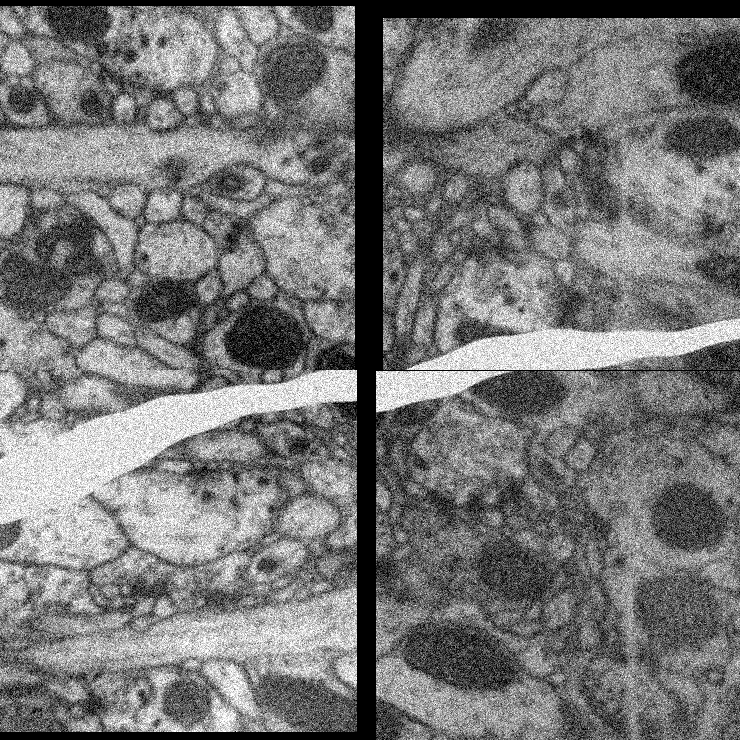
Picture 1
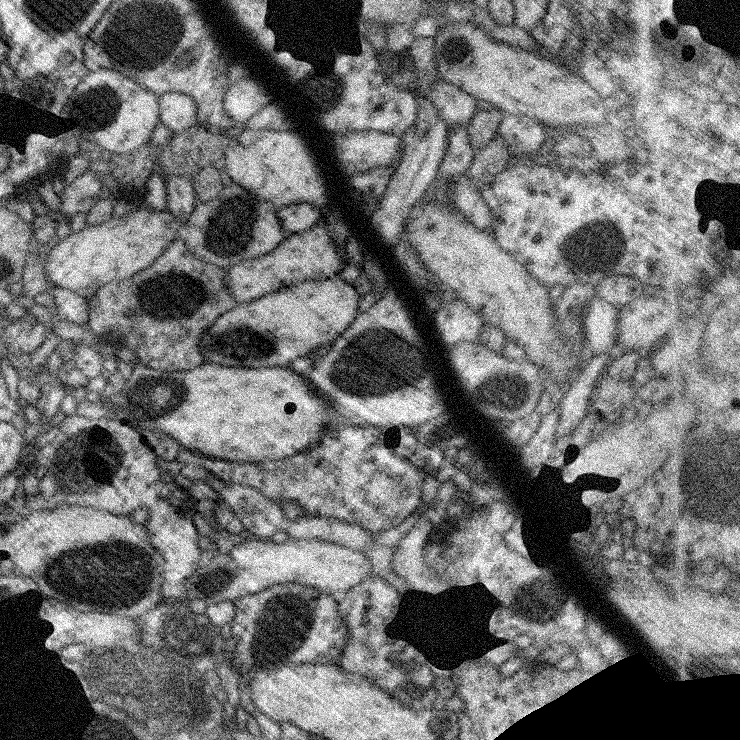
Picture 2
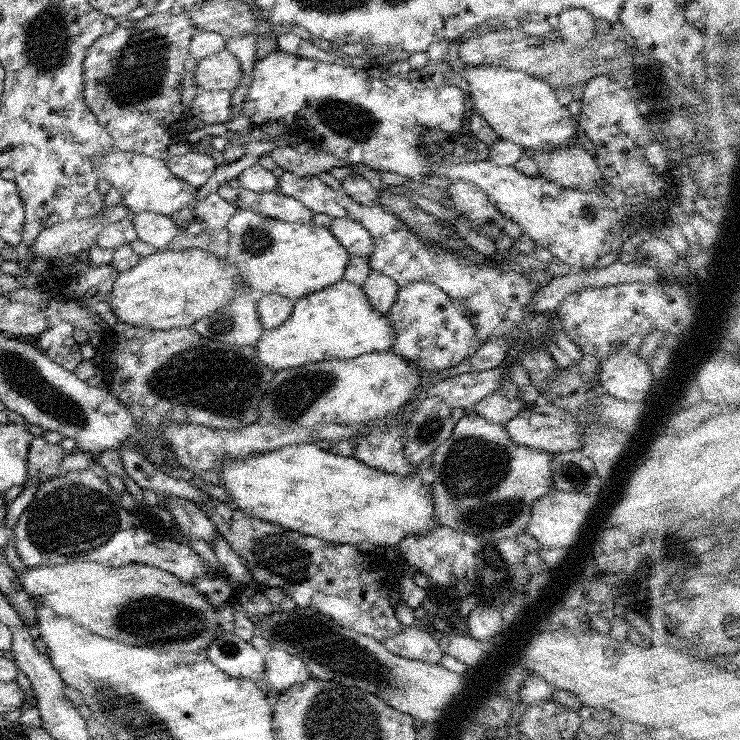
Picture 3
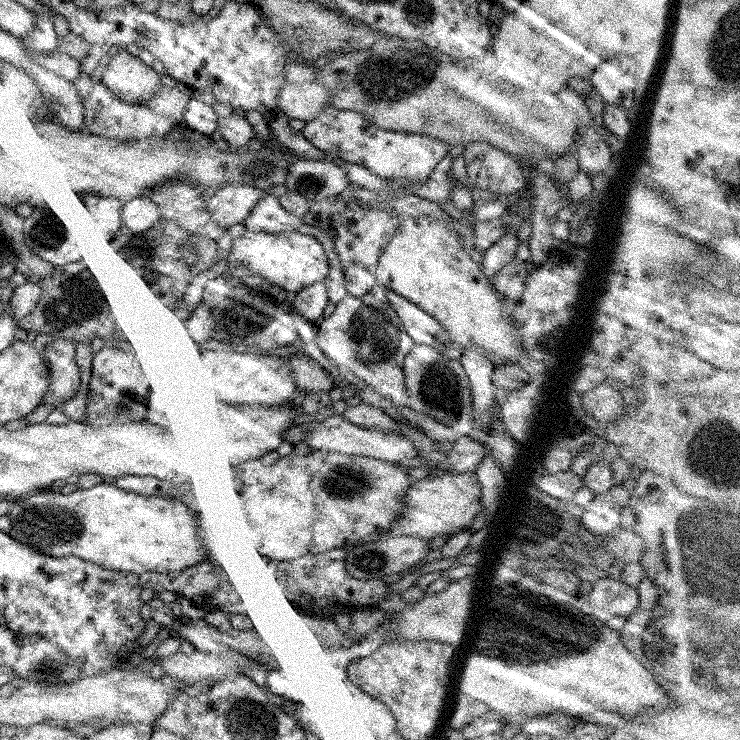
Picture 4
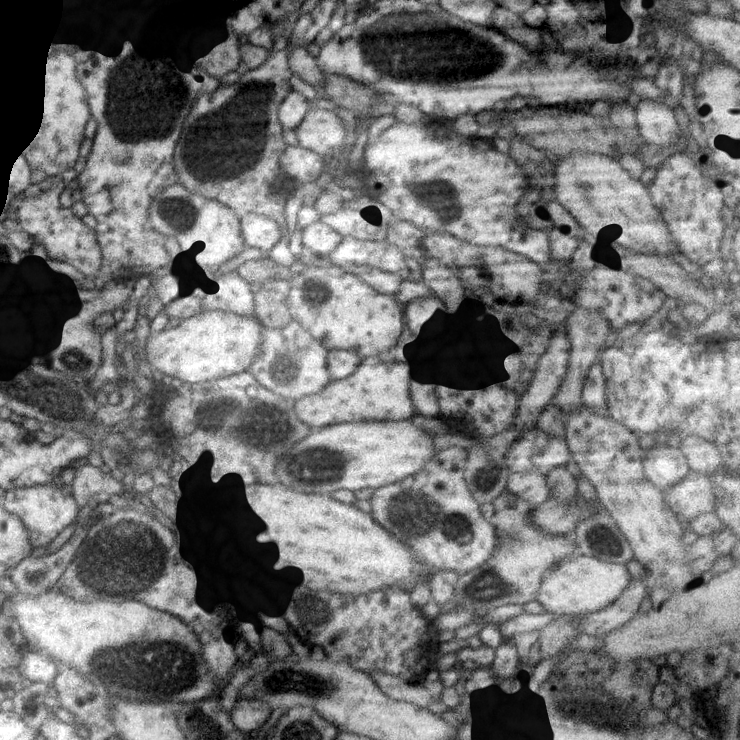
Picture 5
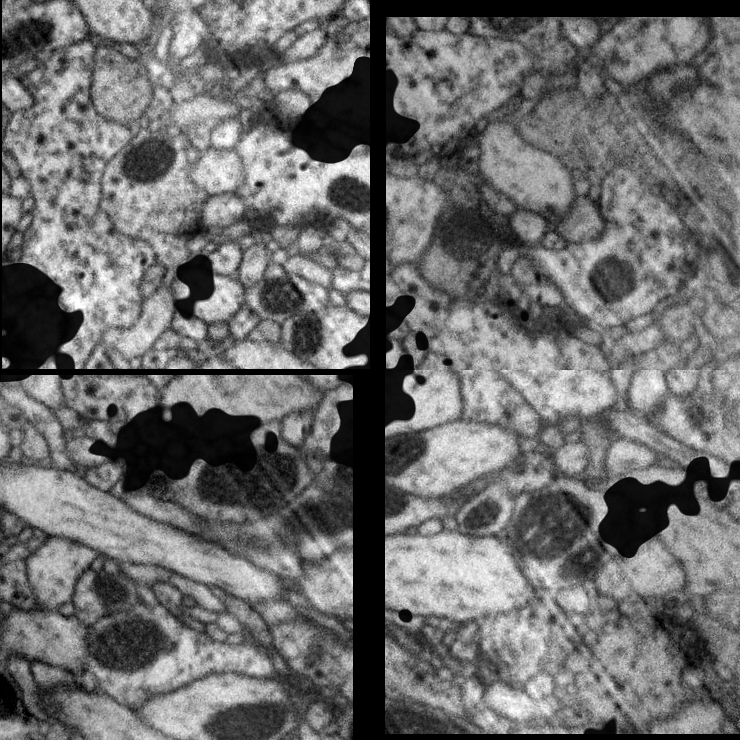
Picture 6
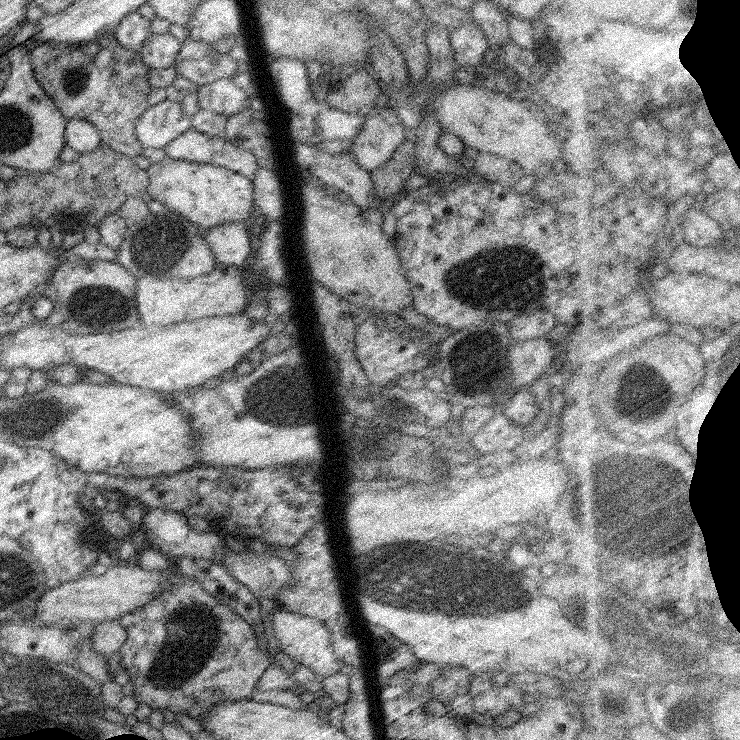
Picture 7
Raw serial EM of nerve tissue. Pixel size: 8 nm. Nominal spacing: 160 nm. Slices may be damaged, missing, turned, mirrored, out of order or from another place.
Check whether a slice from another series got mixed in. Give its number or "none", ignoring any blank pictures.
none

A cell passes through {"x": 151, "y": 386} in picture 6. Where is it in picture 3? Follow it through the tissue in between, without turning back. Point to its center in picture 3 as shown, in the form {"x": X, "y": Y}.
{"x": 77, "y": 280}

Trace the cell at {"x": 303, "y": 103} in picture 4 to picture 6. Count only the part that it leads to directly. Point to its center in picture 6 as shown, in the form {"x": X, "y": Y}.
{"x": 219, "y": 171}

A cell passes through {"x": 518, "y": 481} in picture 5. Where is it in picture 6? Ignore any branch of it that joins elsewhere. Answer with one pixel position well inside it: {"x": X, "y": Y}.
{"x": 571, "y": 460}

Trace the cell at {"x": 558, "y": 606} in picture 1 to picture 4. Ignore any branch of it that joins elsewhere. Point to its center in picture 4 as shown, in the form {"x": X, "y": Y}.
{"x": 601, "y": 519}

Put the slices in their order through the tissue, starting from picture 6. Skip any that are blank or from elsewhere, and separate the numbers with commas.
6, 3, 5, 2, 7, 4, 1

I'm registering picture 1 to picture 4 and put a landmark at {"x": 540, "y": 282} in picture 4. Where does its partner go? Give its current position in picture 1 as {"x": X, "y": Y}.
{"x": 455, "y": 278}

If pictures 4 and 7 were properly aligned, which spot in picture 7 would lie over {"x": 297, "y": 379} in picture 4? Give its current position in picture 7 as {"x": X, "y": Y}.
{"x": 231, "y": 302}

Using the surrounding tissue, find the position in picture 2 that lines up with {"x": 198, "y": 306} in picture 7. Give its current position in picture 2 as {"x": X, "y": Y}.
{"x": 277, "y": 279}

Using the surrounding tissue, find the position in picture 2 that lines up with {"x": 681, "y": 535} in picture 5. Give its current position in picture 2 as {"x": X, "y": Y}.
{"x": 604, "y": 373}

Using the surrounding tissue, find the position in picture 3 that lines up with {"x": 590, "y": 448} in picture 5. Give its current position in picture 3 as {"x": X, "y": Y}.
{"x": 547, "y": 375}

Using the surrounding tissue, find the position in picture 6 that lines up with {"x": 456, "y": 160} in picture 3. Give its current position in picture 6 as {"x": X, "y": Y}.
{"x": 491, "y": 247}

